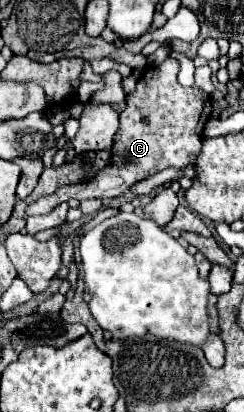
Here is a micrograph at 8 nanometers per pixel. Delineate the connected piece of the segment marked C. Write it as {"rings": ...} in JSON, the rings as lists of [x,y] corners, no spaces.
{"rings":[[[169,57],[163,65],[153,67],[147,65],[137,87],[127,95],[127,107],[119,115],[121,125],[115,133],[115,143],[111,147],[113,165],[103,169],[93,177],[93,181],[83,185],[65,185],[57,189],[53,195],[39,197],[31,203],[25,213],[27,215],[45,215],[51,213],[59,203],[69,199],[111,199],[125,193],[133,183],[143,181],[167,167],[187,167],[197,161],[203,127],[209,121],[211,113],[211,97],[199,87],[181,87],[177,81],[179,61]]]}

